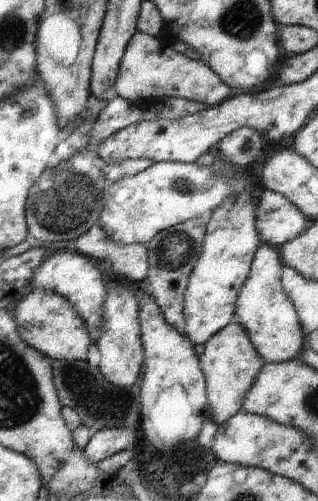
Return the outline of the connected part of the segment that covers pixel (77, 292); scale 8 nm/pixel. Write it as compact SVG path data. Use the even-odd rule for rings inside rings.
M57 251L53 256L41 262L41 266L35 270L32 286L29 287L29 290L37 288L39 290L51 290L68 300L85 322L91 344L96 345L99 342L99 336L101 336L99 326L103 320L101 314L103 314L103 306L105 306L105 296L107 296L105 285L105 276L95 266L94 259L77 254L77 252Z

